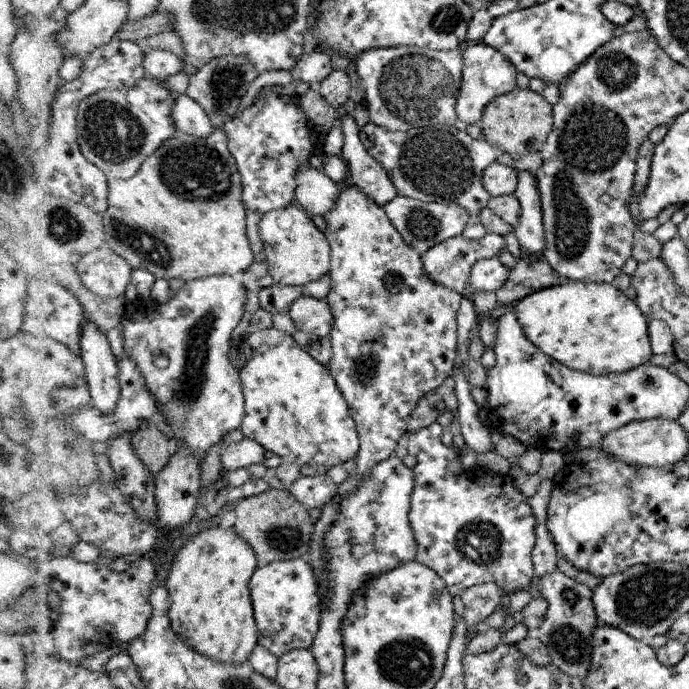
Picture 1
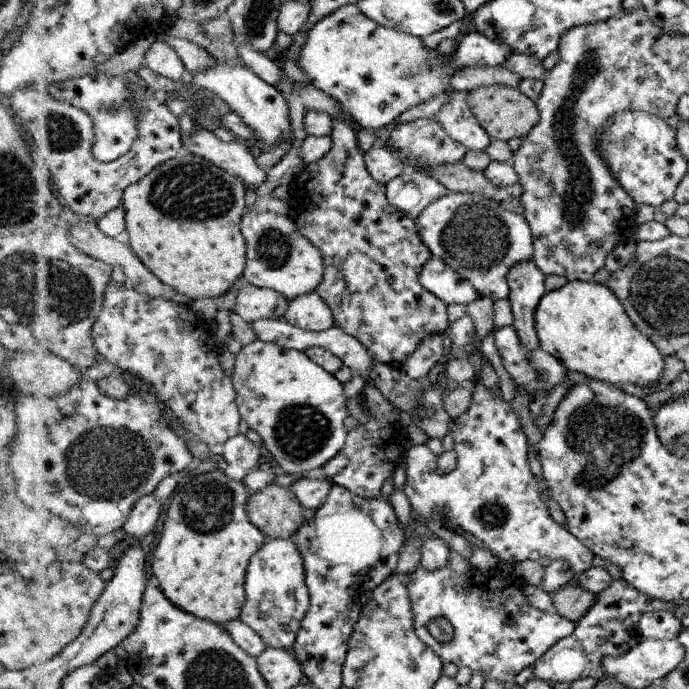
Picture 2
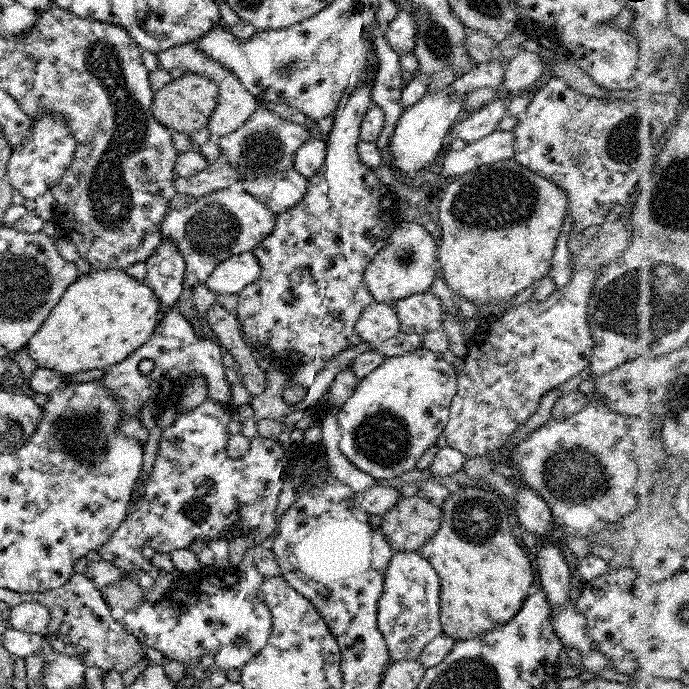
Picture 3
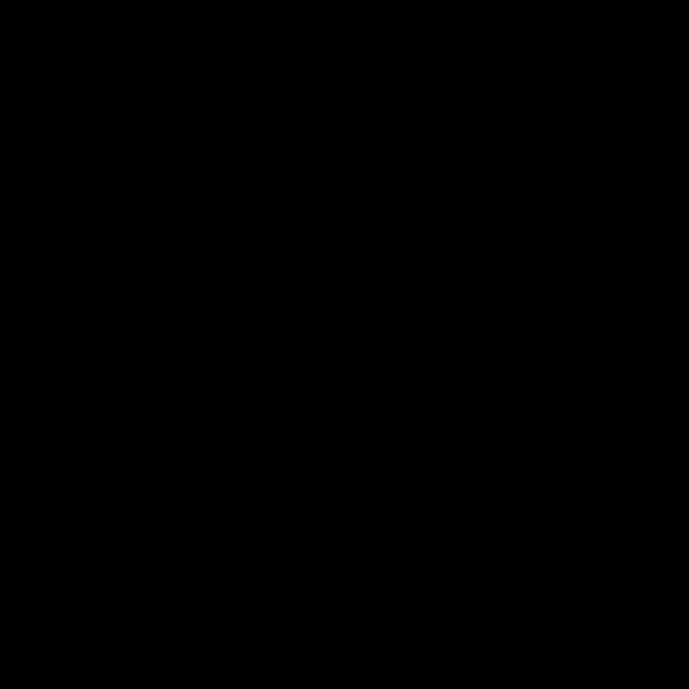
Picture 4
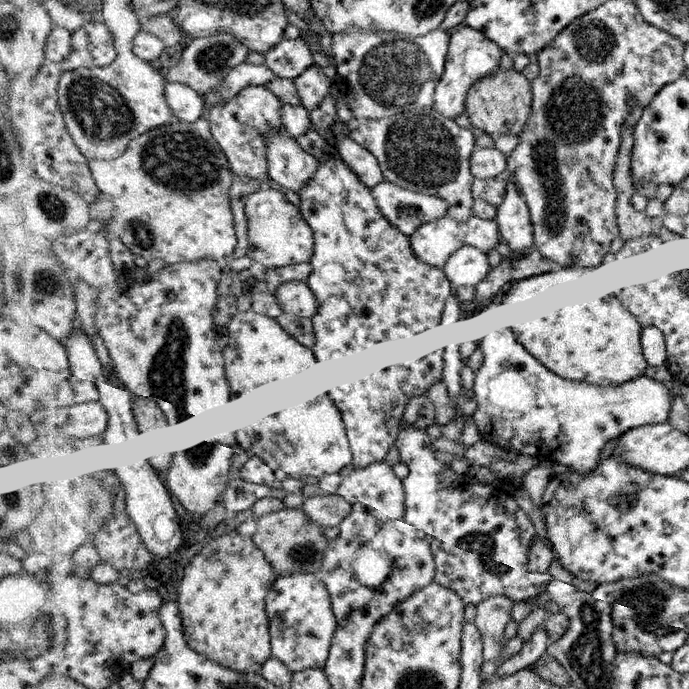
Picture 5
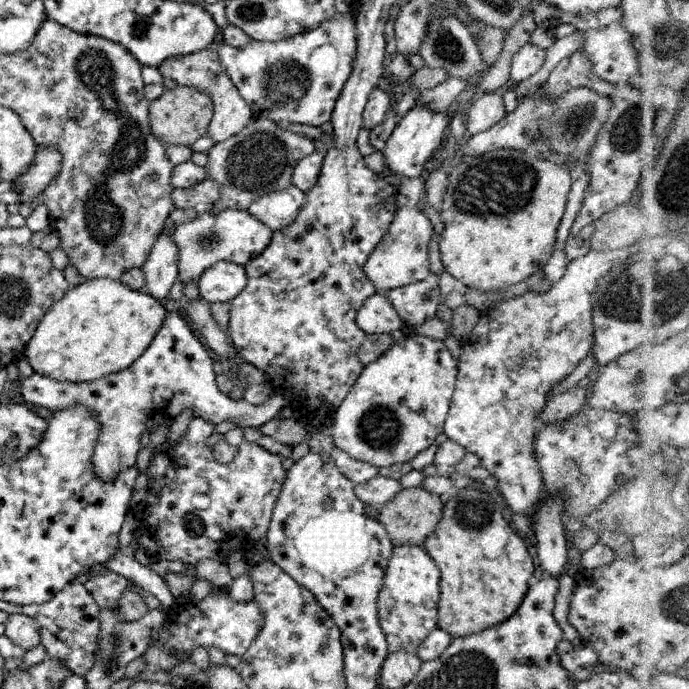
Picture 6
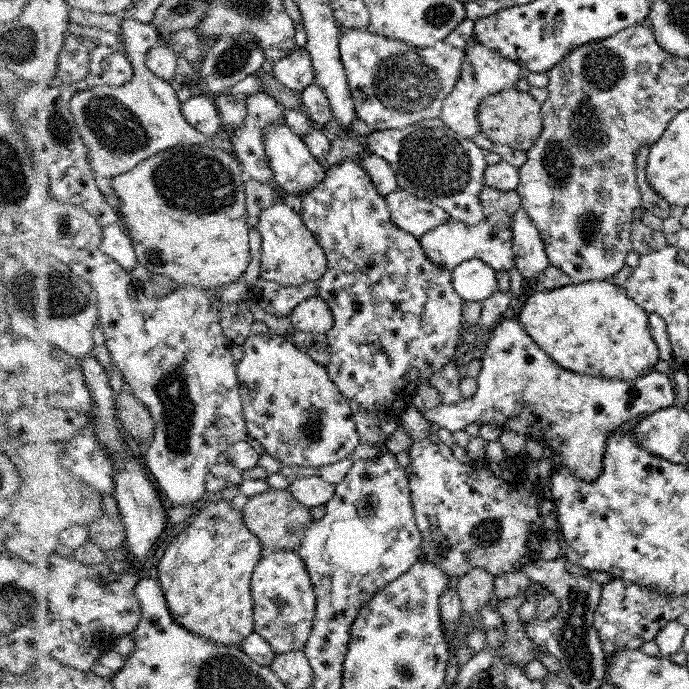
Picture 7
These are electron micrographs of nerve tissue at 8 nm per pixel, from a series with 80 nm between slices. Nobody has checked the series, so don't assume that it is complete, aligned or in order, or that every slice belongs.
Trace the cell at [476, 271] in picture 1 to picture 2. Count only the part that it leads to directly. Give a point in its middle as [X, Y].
[438, 278]

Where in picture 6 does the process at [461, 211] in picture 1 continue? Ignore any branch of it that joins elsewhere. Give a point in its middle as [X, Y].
[278, 210]

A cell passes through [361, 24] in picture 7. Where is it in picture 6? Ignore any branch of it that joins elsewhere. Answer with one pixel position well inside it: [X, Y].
[272, 13]

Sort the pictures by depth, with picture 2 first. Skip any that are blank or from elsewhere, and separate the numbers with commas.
2, 3, 6, 7, 5, 1

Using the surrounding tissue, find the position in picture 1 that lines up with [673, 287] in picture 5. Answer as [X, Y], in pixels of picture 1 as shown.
[681, 279]

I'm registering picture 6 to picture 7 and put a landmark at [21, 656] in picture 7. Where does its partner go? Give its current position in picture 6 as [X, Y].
[667, 656]

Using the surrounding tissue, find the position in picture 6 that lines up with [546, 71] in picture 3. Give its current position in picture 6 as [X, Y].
[548, 62]

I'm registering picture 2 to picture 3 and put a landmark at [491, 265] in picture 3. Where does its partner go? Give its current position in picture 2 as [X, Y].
[195, 256]

